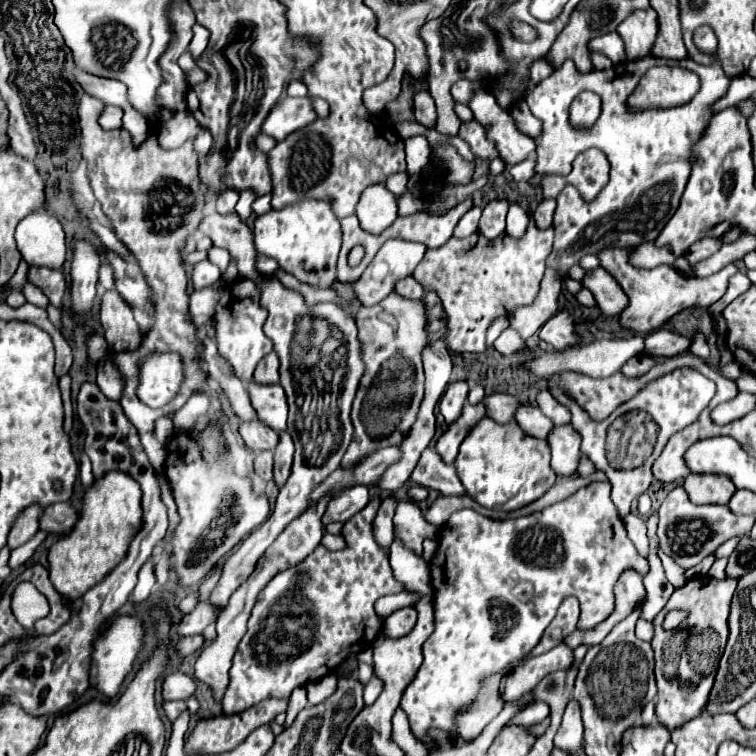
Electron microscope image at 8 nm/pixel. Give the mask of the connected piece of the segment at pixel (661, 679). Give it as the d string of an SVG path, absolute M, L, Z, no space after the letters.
M709 576L691 578L683 588L677 588L671 594L669 602L665 604L665 612L669 612L671 606L687 610L689 612L687 622L675 632L663 632L661 622L665 618L665 612L659 612L659 618L653 620L655 636L651 640L651 646L655 652L655 676L659 688L655 708L659 724L663 724L667 730L683 726L685 720L693 720L695 716L703 714L707 706L707 696L715 682L717 664L721 660L729 636L727 616L735 588L737 580L733 578L723 580L715 580Z

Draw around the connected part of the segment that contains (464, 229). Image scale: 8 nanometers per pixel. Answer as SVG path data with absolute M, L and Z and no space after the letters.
M471 208L457 224L455 228L455 238L467 238L471 234L477 232L477 224L479 224L479 218L481 218L481 208Z

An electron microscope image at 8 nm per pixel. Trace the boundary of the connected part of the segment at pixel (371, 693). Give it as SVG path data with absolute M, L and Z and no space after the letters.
M373 676L373 678L371 678L364 687L363 699L365 705L373 704L382 690L383 682L381 682L377 676Z

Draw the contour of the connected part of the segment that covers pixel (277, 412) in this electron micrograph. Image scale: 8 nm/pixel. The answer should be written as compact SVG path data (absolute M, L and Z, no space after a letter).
M251 384L249 394L261 422L277 432L287 428L287 396L281 384Z

